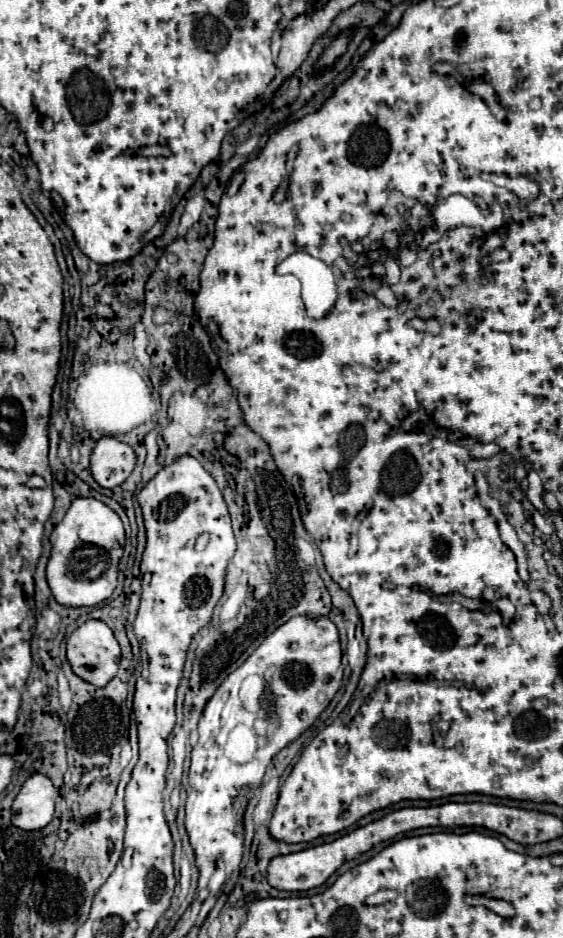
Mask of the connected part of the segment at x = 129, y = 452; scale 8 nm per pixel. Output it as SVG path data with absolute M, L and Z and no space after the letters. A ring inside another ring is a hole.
M110 436L100 438L90 456L92 476L102 488L120 486L132 474L134 466L136 466L134 450L128 444L120 442L118 438Z

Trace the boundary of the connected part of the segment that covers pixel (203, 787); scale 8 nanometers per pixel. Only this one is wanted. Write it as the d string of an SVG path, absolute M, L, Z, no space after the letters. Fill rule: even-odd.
M294 616L286 624L278 626L272 634L268 634L262 644L248 656L248 660L238 666L206 702L198 722L200 740L192 748L190 788L184 820L190 844L196 852L196 866L200 870L197 889L208 885L218 858L226 862L227 877L233 873L230 870L240 864L244 852L242 844L246 804L254 788L260 786L274 754L294 742L306 728L310 728L340 690L344 672L340 658L342 648L334 622L324 616ZM270 664L276 666L270 684L276 714L272 726L268 728L268 736L258 736L256 730L252 730L252 714L242 706L238 690L248 674L262 676Z

